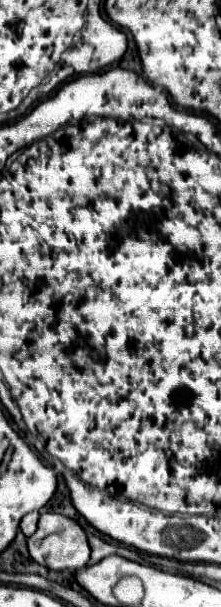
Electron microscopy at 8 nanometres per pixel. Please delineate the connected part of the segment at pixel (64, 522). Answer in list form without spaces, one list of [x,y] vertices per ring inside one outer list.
[[[44,513],[38,519],[38,529],[32,537],[28,537],[28,551],[30,557],[54,571],[76,571],[88,565],[90,559],[90,547],[86,541],[86,535],[82,531],[82,527],[72,521],[70,517],[58,515],[58,513]]]

